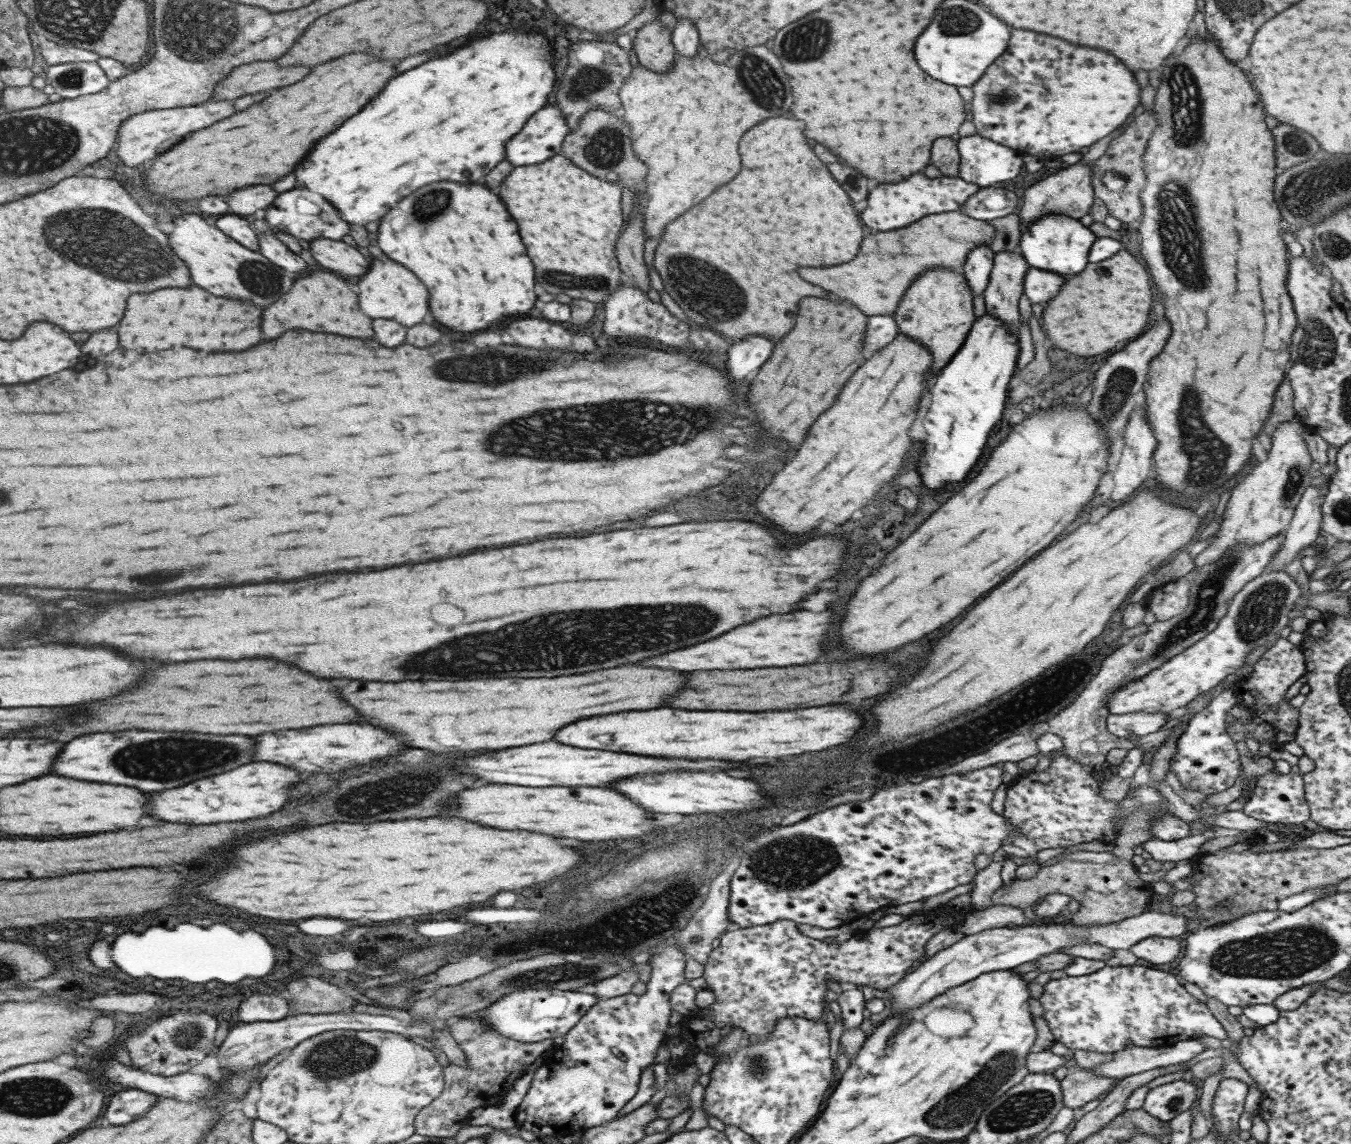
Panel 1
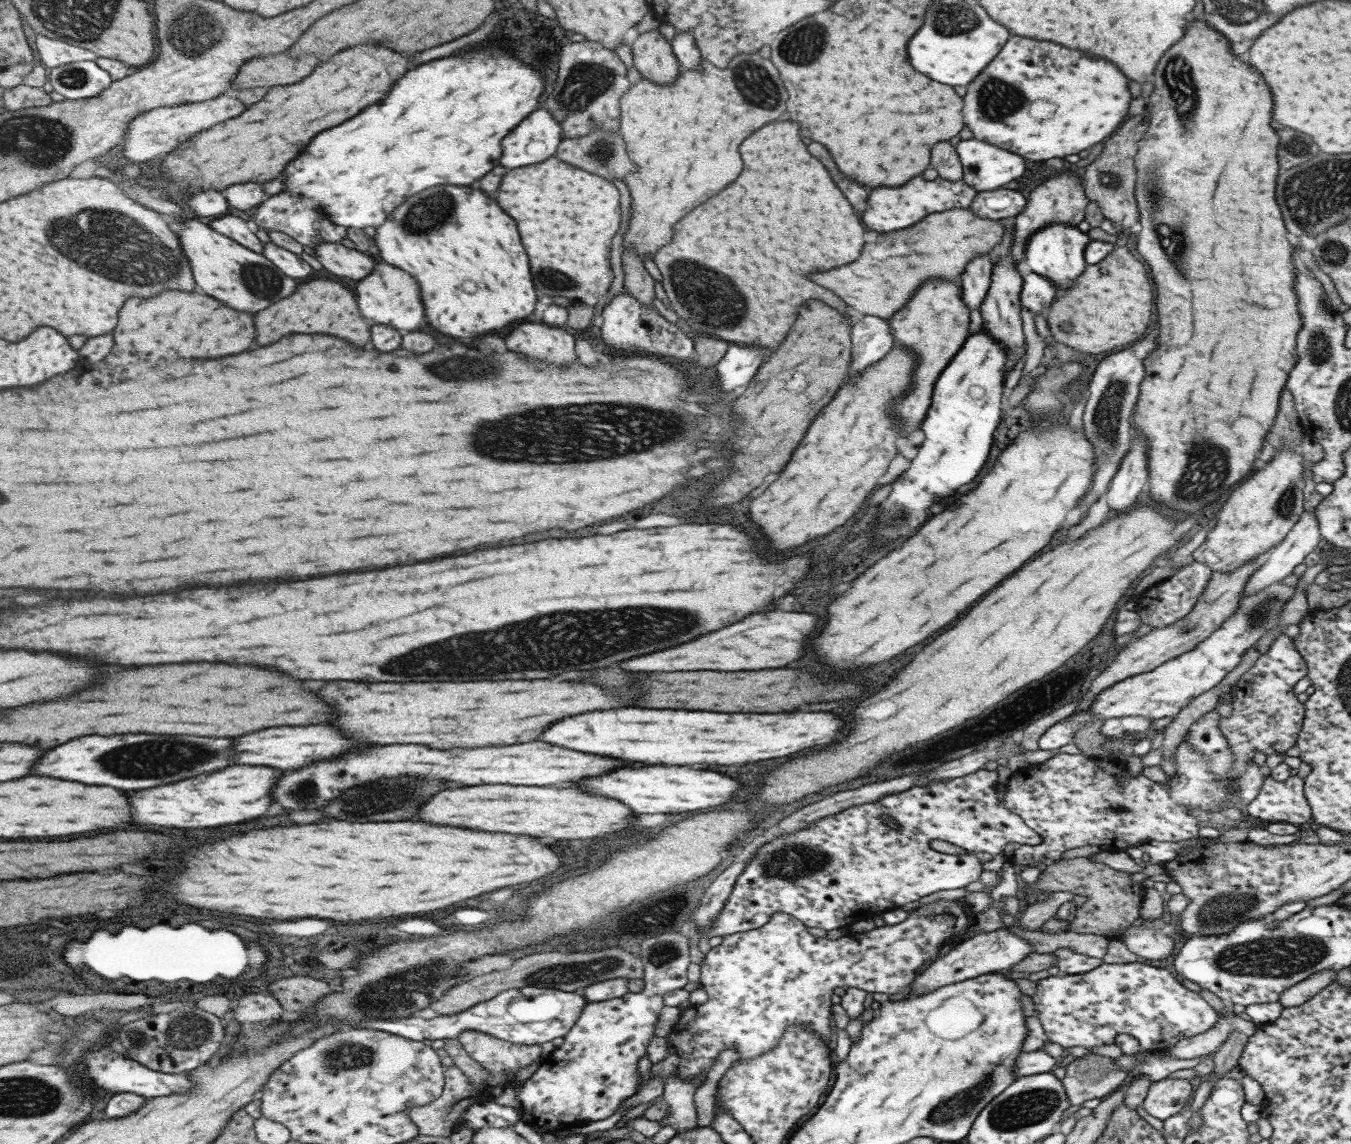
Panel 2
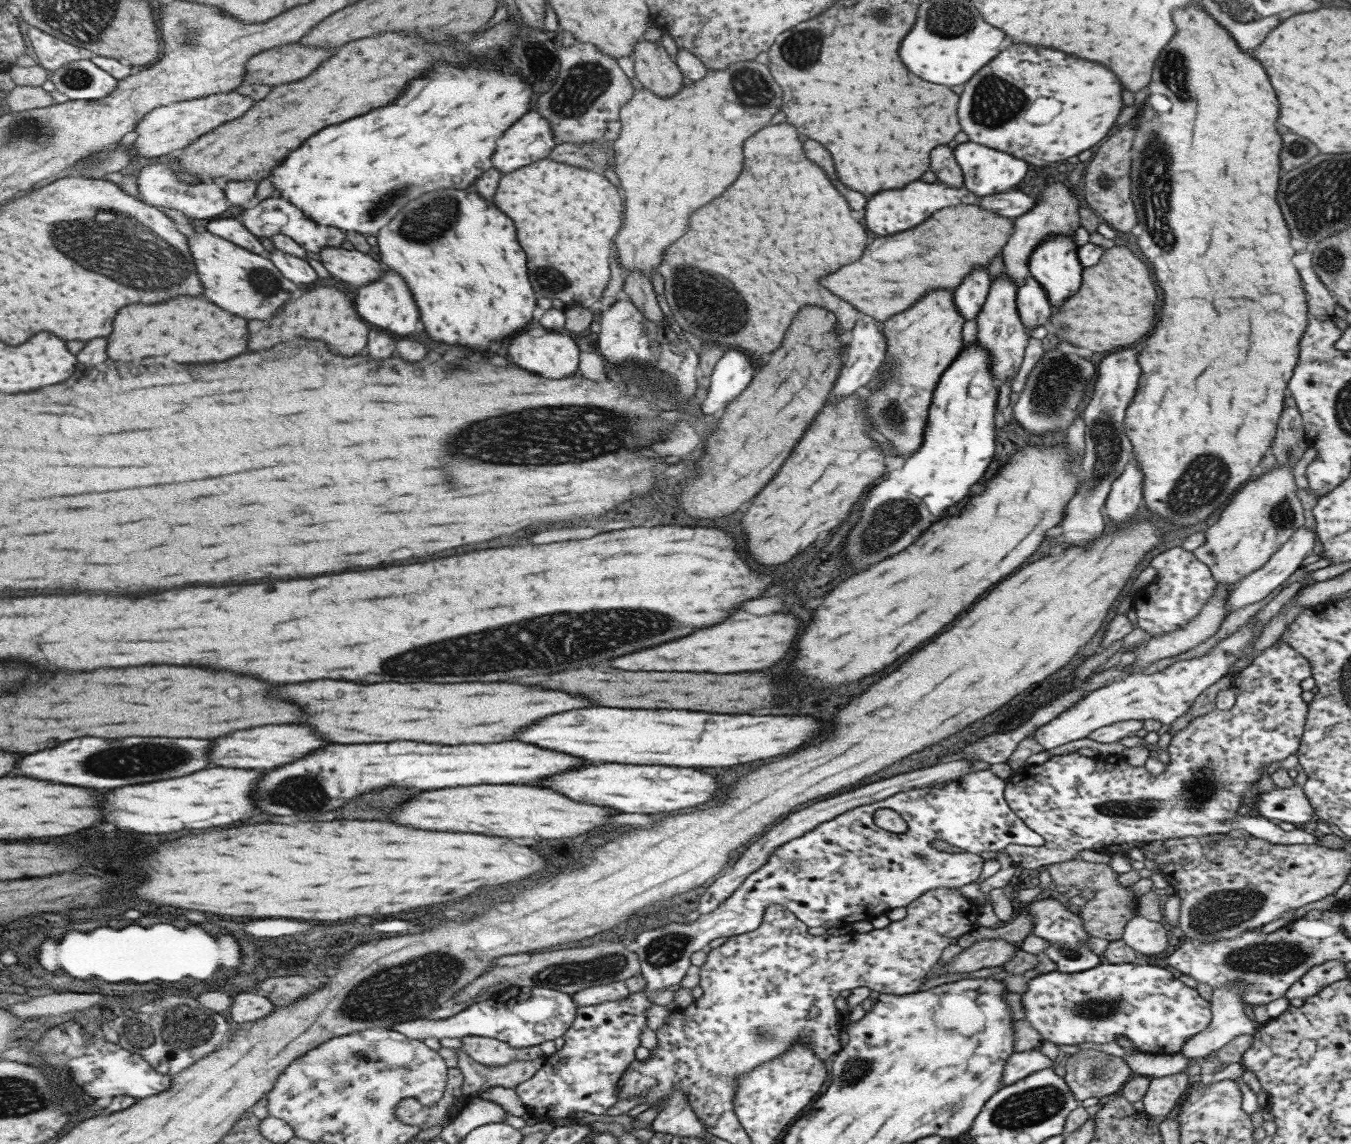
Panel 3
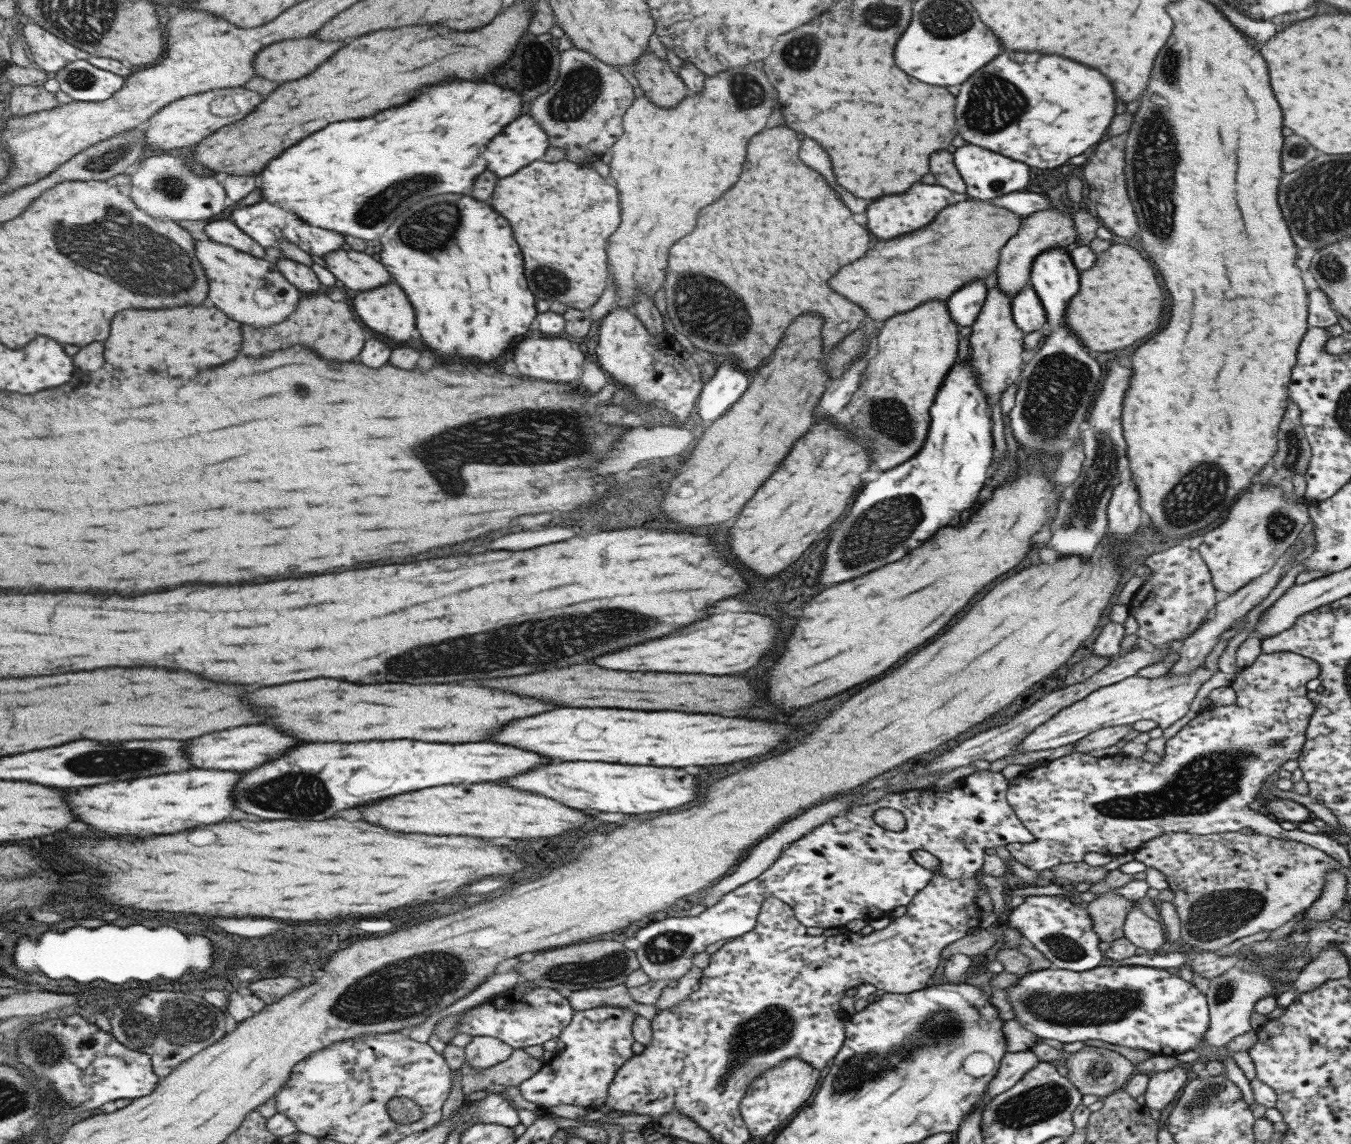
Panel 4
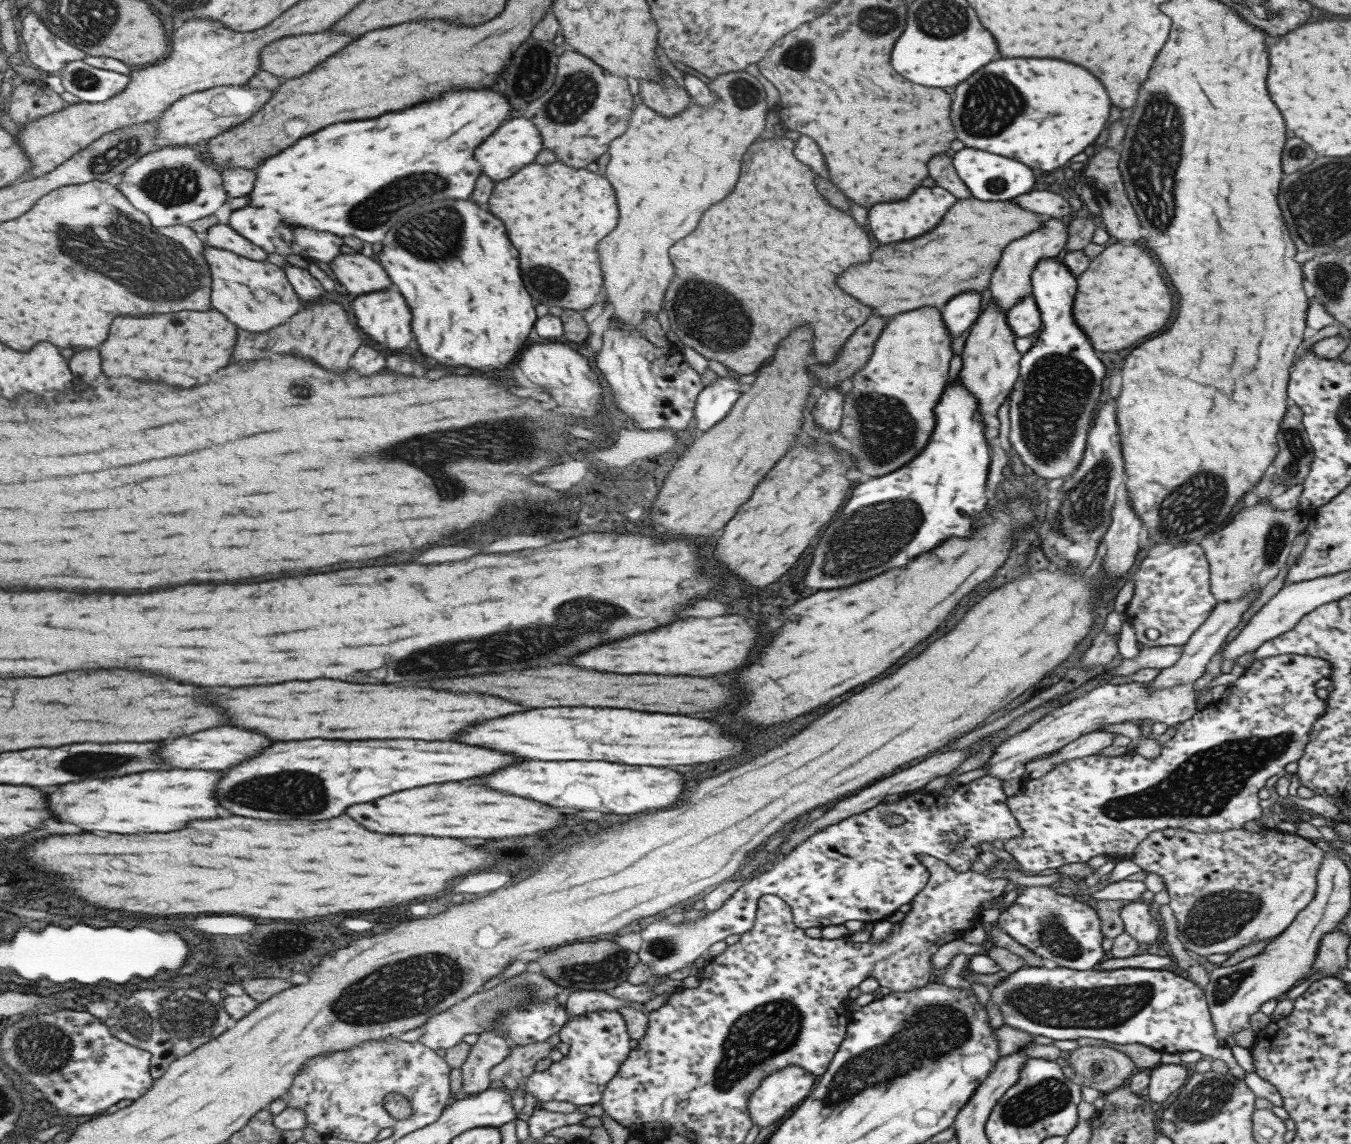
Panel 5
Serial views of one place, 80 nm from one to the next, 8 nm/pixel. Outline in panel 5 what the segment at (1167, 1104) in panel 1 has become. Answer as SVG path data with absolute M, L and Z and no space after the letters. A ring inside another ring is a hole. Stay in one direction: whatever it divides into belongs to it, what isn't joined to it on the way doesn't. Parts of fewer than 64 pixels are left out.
M1158 1064L1148 1074L1147 1099L1154 1106L1167 1100L1188 1079L1182 1064Z

